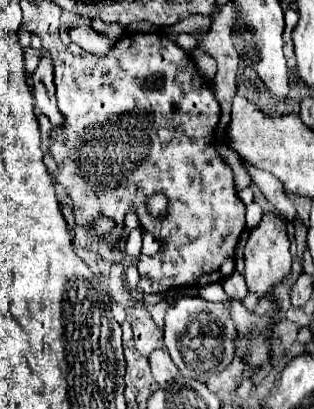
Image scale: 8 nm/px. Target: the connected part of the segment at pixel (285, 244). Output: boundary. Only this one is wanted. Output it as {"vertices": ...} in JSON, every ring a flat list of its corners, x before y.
{"vertices":[[272,212,264,214,260,224,250,230,250,236,244,248,244,260,246,260,246,270,244,270,246,284,250,292,256,292,260,298,268,296,274,290,274,284,286,278,292,266,292,254,290,254,290,240,286,234,286,224,280,216]]}

